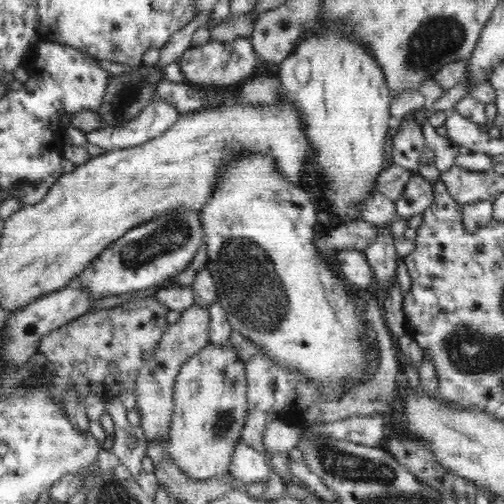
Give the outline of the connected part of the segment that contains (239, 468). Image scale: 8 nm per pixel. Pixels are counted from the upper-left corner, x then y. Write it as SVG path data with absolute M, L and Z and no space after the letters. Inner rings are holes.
M241 441L236 444L232 452L229 472L247 486L253 482L268 480L270 476L270 468L268 468L264 453L254 450Z

